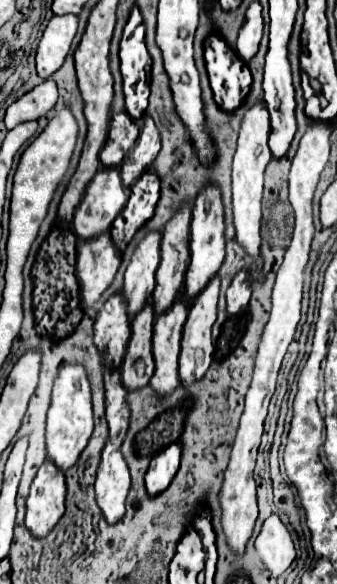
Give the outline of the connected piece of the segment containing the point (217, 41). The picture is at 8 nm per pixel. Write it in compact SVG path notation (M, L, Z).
M210 34L204 40L204 60L214 100L226 112L236 110L248 96L252 84L246 62L236 58L236 52L220 34Z

